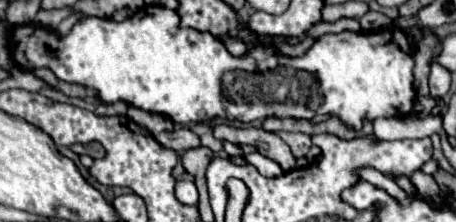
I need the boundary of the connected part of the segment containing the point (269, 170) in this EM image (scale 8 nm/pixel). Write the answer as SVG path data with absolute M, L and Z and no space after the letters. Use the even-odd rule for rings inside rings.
M256 151L256 153L246 155L244 159L246 159L248 163L252 163L252 165L254 165L262 175L266 175L266 177L278 177L278 175L282 175L280 165L278 165L278 163L274 163L272 159L268 159L268 157L260 155L258 151Z

